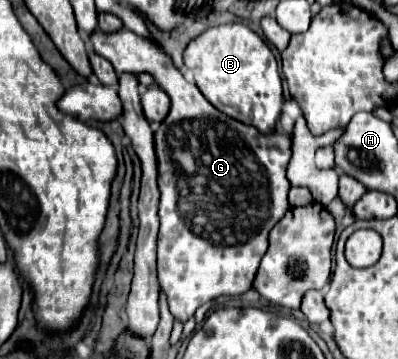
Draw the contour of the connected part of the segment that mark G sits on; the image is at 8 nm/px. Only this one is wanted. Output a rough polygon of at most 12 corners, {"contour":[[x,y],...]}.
{"contour":[[90,36],[170,96],[158,278],[186,322],[252,288],[292,138],[216,110],[160,44]]}

